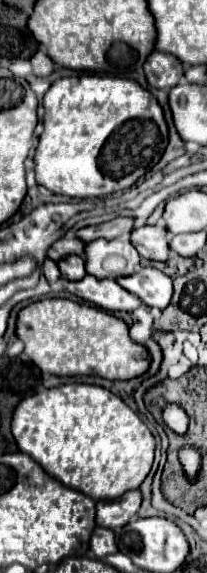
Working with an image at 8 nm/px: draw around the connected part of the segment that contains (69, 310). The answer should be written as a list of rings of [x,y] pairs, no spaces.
[[[44,298],[26,306],[18,314],[16,336],[24,342],[24,352],[41,373],[132,380],[150,368],[148,348],[130,340],[124,320],[96,306],[78,304],[74,300]]]

